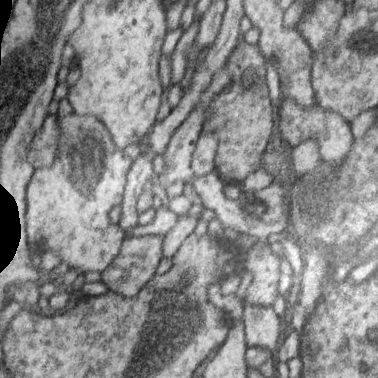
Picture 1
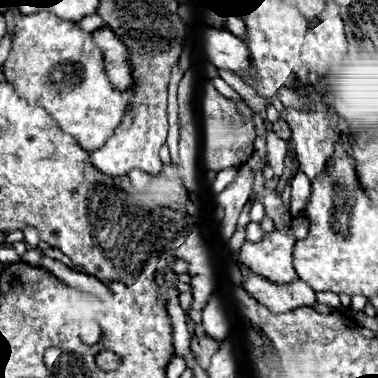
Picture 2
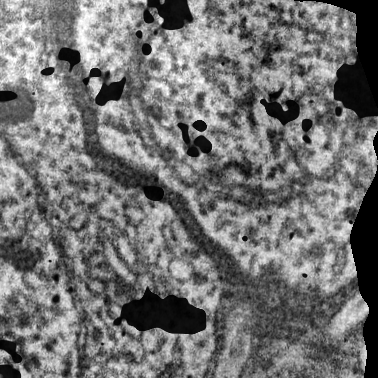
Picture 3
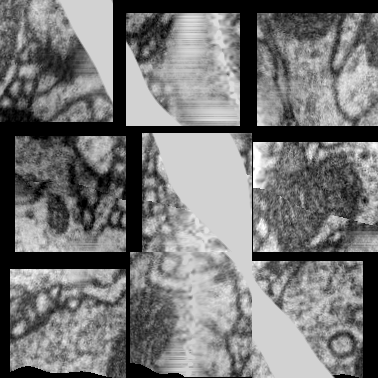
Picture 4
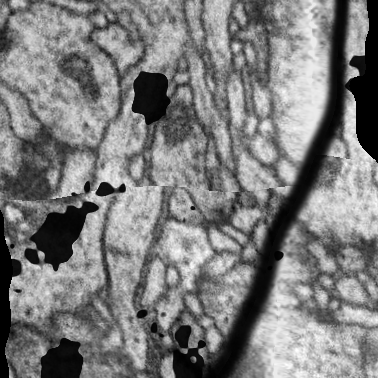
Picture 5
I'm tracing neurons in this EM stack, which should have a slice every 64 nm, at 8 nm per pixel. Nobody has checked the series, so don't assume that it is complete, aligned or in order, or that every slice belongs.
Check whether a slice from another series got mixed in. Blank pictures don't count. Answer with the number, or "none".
3

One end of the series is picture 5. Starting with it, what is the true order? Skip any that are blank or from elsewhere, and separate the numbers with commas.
5, 1, 2, 4

